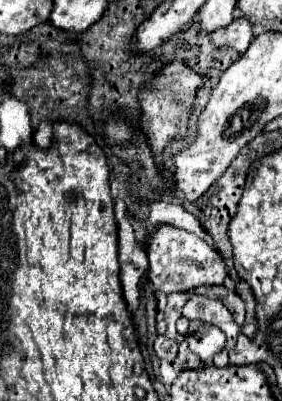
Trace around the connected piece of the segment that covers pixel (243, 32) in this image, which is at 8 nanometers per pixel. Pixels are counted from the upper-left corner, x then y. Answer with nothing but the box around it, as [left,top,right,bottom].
[209,17,255,53]

